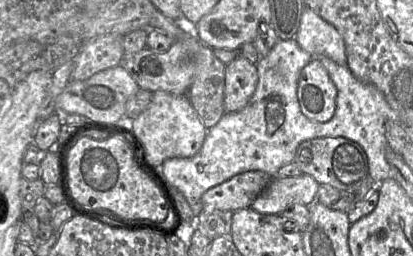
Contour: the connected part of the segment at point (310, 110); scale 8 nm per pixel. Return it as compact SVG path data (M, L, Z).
M318 58L301 70L297 98L302 113L316 122L329 121L336 108L337 89Z

